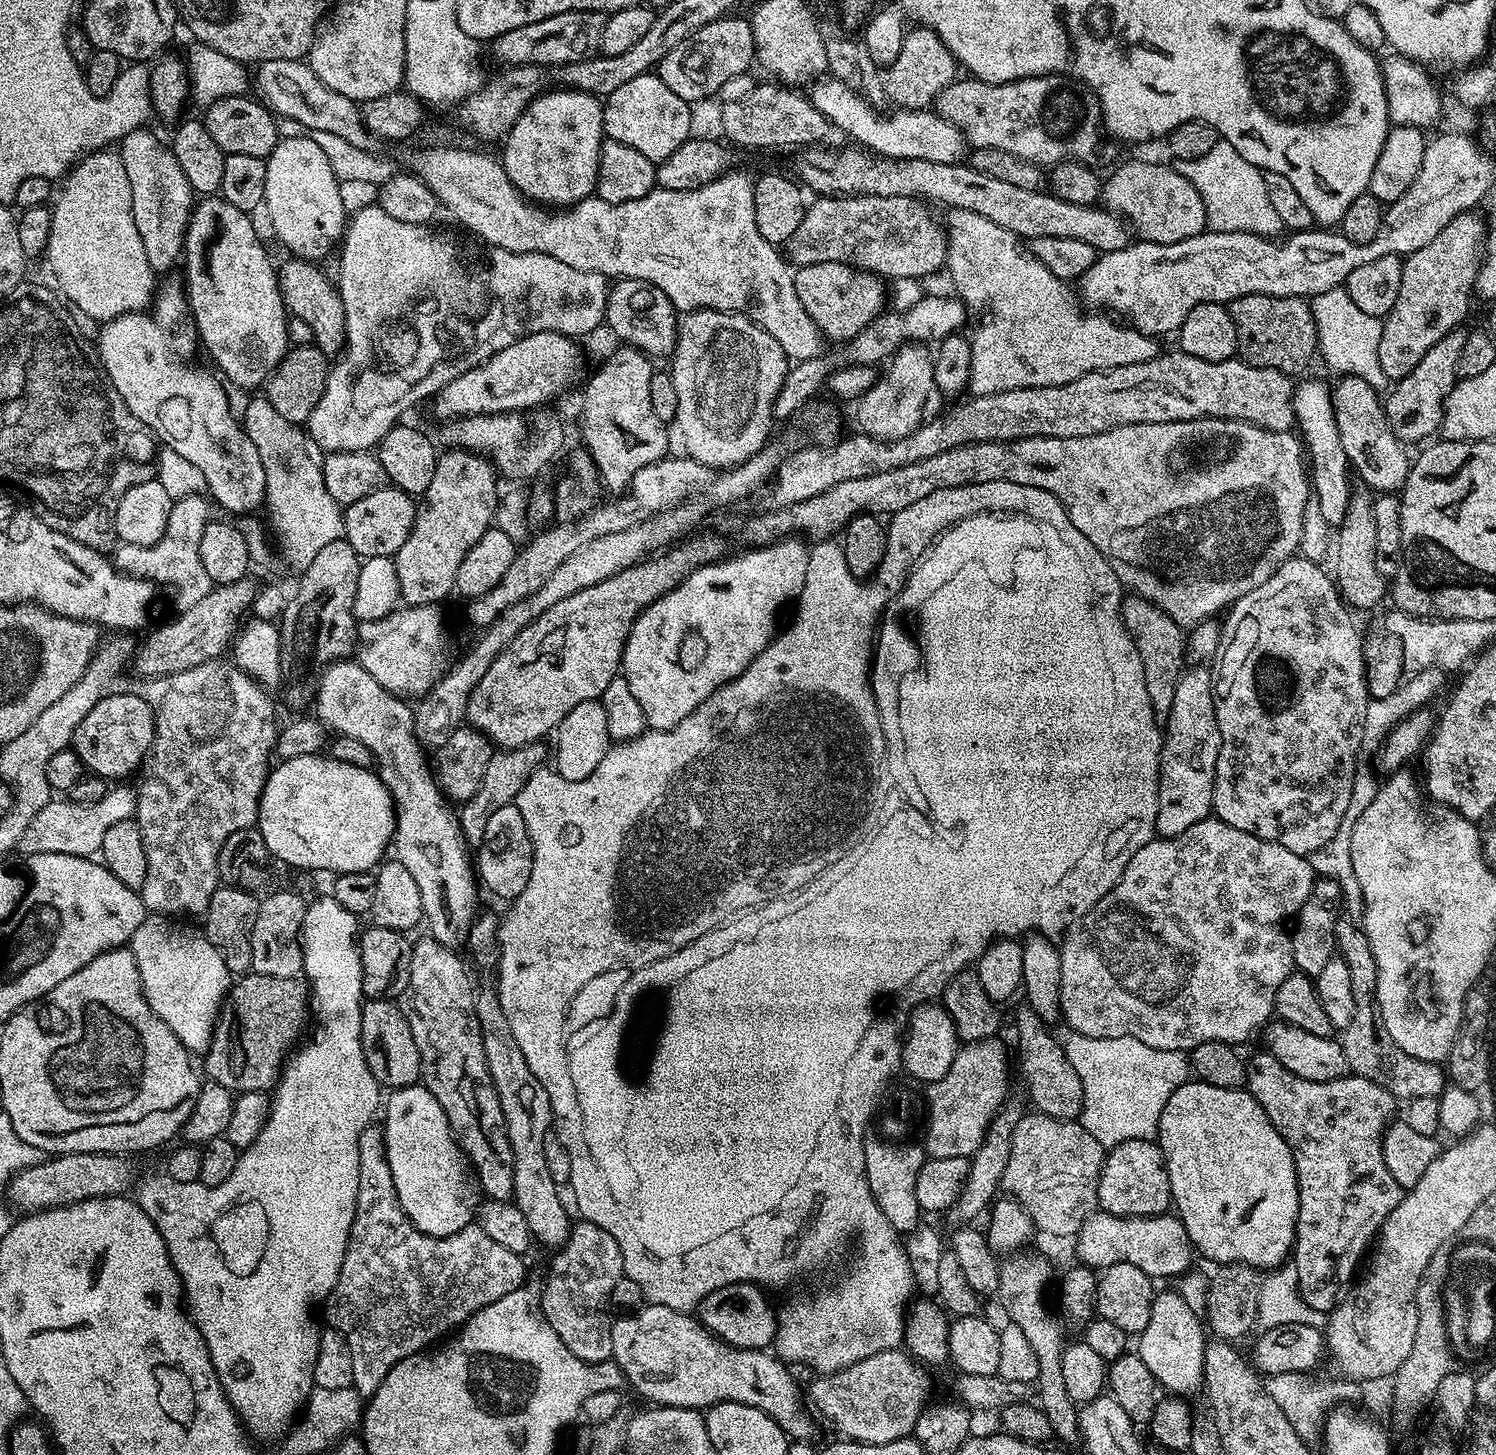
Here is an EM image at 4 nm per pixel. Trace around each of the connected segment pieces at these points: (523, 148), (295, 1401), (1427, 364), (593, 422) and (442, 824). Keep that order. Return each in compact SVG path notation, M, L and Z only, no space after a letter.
M572 89L554 90L532 100L503 141L502 163L510 182L529 200L541 206L571 206L593 195L598 178L600 145L604 143L604 110L597 97Z
M324 894L321 900L311 901L308 904L302 933L302 943L304 945L303 975L310 985L310 1008L314 1013L315 1023L317 1020L320 1025L316 1029L314 1029L315 1027L311 1029L311 1032L313 1031L312 1041L308 1045L305 1043L285 1063L284 1070L280 1074L280 1083L276 1085L271 1093L272 1109L268 1115L266 1126L262 1126L262 1134L258 1134L258 1138L252 1145L240 1152L238 1162L234 1166L234 1174L230 1174L230 1178L226 1178L226 1182L222 1182L213 1188L199 1182L195 1184L174 1182L174 1178L170 1178L166 1174L148 1176L141 1182L140 1189L138 1189L138 1184L135 1189L135 1192L137 1192L134 1192L136 1203L148 1215L150 1222L154 1222L158 1234L163 1238L164 1245L168 1248L168 1256L172 1259L172 1265L176 1267L176 1272L180 1275L182 1281L182 1292L186 1297L191 1319L204 1336L204 1345L208 1347L212 1365L218 1374L220 1384L224 1387L226 1398L232 1403L232 1409L236 1412L236 1415L240 1417L240 1423L253 1437L283 1437L288 1429L296 1423L304 1405L308 1402L308 1395L312 1393L314 1387L312 1371L314 1370L314 1362L318 1358L321 1333L321 1329L316 1328L315 1322L312 1321L312 1307L316 1303L317 1307L321 1302L327 1300L338 1282L338 1274L348 1249L348 1235L350 1234L350 1226L356 1209L358 1138L362 1134L362 1130L375 1121L372 1120L375 1116L377 1119L378 1109L382 1104L382 1085L374 1078L374 1074L370 1074L370 1070L366 1066L366 1058L362 1054L362 1042L360 1041L362 1010L364 1009L366 997L362 986L362 962L360 961L360 945L356 924L358 924L358 917L350 910L346 910L346 906L342 906L330 894Z
M1463 327L1450 330L1446 338L1438 338L1438 342L1434 342L1434 346L1426 350L1422 362L1418 362L1418 366L1414 366L1410 374L1406 374L1391 385L1392 393L1383 401L1384 413L1390 422L1390 430L1401 444L1411 446L1419 440L1427 441L1437 435L1440 423L1444 421L1444 403L1458 379L1456 374L1458 354L1462 354L1462 345L1467 337L1468 332Z
M620 346L620 349L593 374L588 380L588 385L584 388L584 397L580 400L580 432L584 435L583 447L586 449L589 456L591 456L594 463L596 463L596 470L599 479L604 480L604 484L609 488L609 493L620 494L625 491L628 487L628 483L632 481L632 476L638 474L638 470L642 470L642 466L650 466L654 462L663 460L665 456L669 455L670 448L668 448L668 431L669 429L666 425L660 421L656 415L654 415L654 410L650 410L650 378L652 377L654 371L653 361L649 357L645 356L643 352L640 352L637 348L629 348L627 346Z
M337 660L335 664L328 665L324 669L322 675L318 680L318 687L314 692L314 705L316 704L316 712L314 712L315 719L319 720L325 728L331 730L333 733L341 736L349 736L350 738L358 738L358 742L362 742L362 746L366 746L366 750L370 750L375 767L378 769L378 775L388 791L392 793L392 803L396 805L396 835L394 837L394 856L402 862L402 866L406 866L406 870L410 870L410 874L414 877L414 883L418 886L418 895L422 897L422 910L424 911L424 920L426 921L426 928L430 931L431 939L438 941L439 944L447 944L449 946L456 946L456 943L467 941L468 931L472 929L472 921L478 915L478 907L476 908L476 884L478 888L478 876L474 871L474 860L468 857L470 845L465 840L462 830L460 829L460 818L457 809L451 803L446 802L446 797L440 791L436 784L436 777L434 775L433 765L424 755L425 749L422 747L419 740L416 738L416 727L414 726L414 712L411 707L407 708L405 701L401 697L394 695L393 692L388 692L378 682L374 682L374 678L370 674L366 674L366 670L360 663L352 660Z

